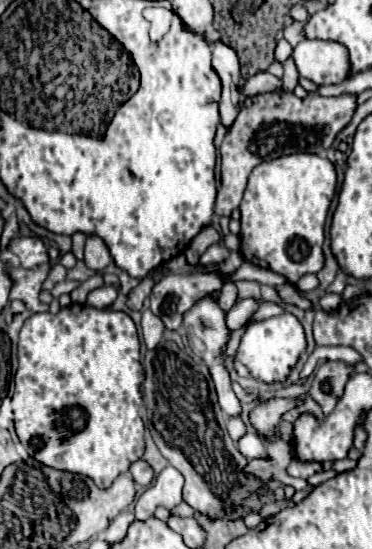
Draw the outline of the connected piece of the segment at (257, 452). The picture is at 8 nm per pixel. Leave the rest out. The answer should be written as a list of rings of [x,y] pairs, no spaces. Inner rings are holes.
[[[246,433],[240,441],[238,441],[238,449],[242,455],[246,455],[248,459],[268,459],[266,447],[262,443],[262,439],[256,433]]]

